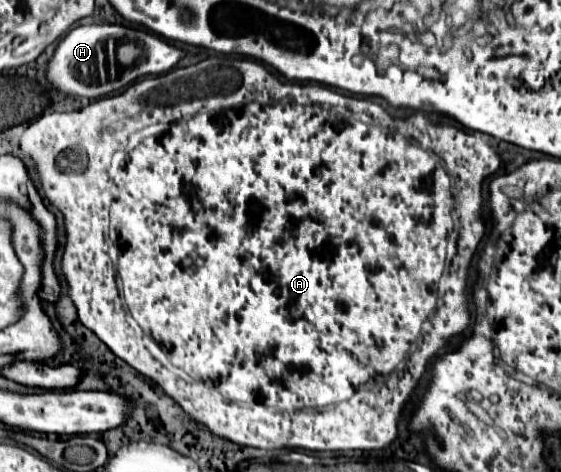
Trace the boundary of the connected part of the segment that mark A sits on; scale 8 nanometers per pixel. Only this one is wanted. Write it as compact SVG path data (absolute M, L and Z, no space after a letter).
M207 57L205 61L191 65L191 67L175 67L169 73L157 75L157 77L145 77L135 81L127 91L105 97L99 101L93 101L81 111L73 113L49 113L33 121L27 131L21 137L21 149L27 151L33 161L37 163L41 185L47 195L47 199L61 209L65 217L65 229L67 229L67 245L63 253L63 273L69 283L69 297L73 299L81 323L91 329L119 359L129 363L133 369L137 369L141 375L153 379L171 399L175 399L187 417L191 421L203 423L209 427L209 431L217 437L229 439L237 445L249 445L259 449L305 449L305 451L351 451L351 449L383 449L391 441L397 439L397 421L401 415L403 405L411 397L411 393L417 387L417 381L425 373L430 362L435 358L439 349L444 349L452 339L459 339L471 327L468 306L469 291L466 287L469 261L485 233L483 223L479 221L481 211L481 183L485 177L493 175L499 165L499 153L483 139L481 133L475 131L461 131L450 123L432 123L422 112L414 112L406 117L399 118L389 114L382 105L377 105L368 97L347 97L339 95L337 91L331 91L329 87L321 85L291 85L275 79L263 65L249 61L249 59L223 59L223 57Z

